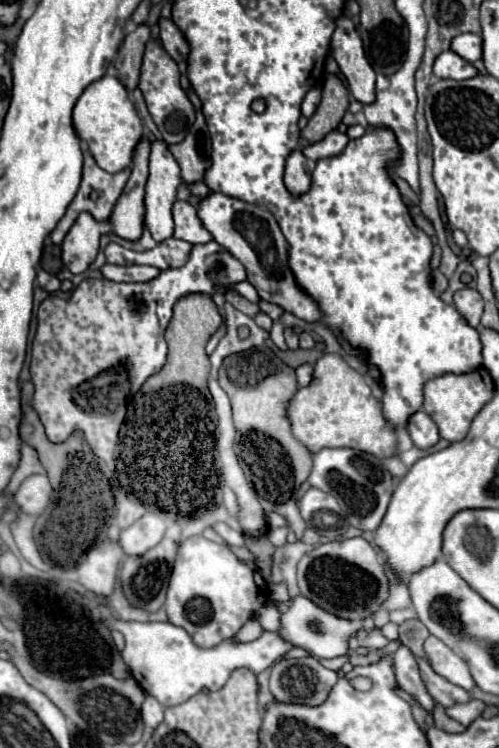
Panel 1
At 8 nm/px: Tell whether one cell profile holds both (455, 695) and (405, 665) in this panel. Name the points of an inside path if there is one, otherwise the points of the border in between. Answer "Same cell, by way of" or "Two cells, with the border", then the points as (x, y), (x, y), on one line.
Two cells, with the border (416, 657), (418, 671), (421, 675), (422, 683), (425, 683), (426, 691), (431, 695), (431, 698), (433, 698), (435, 703)

